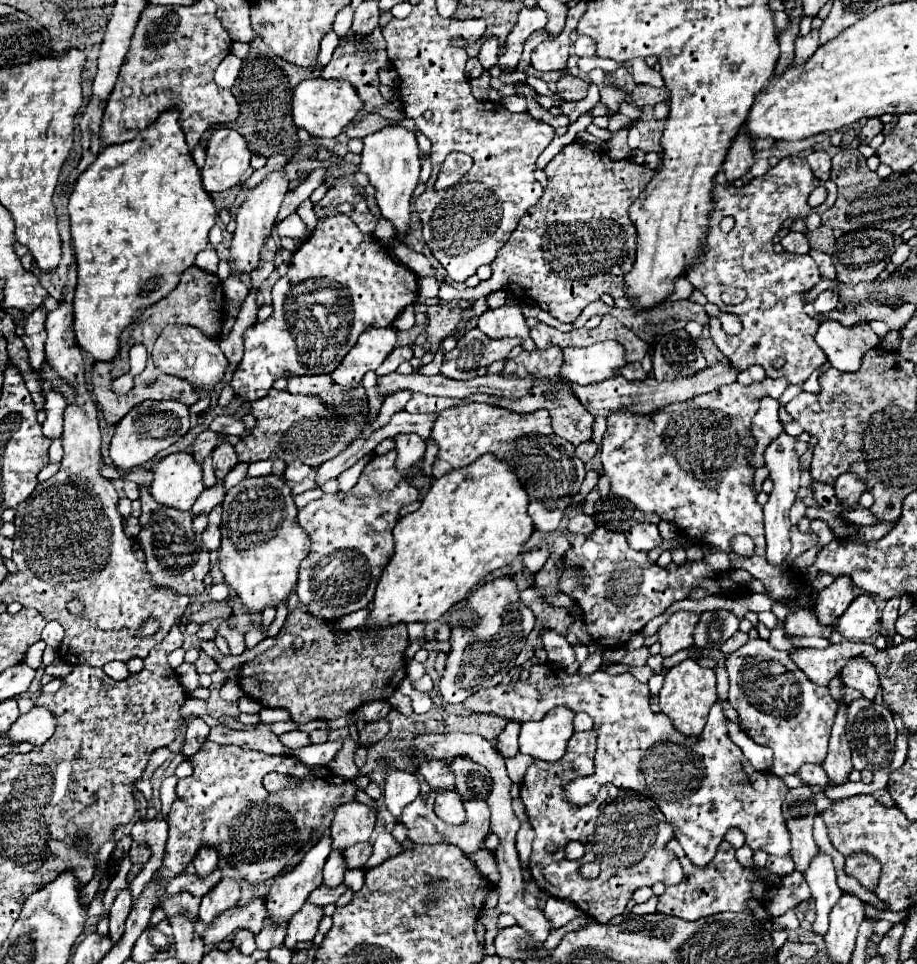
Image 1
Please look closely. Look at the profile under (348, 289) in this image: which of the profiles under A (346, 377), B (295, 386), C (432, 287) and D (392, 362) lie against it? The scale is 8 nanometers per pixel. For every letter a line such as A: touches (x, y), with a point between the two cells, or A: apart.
A: touches (356, 341)
B: touches (307, 374)
C: touches (418, 287)
D: apart

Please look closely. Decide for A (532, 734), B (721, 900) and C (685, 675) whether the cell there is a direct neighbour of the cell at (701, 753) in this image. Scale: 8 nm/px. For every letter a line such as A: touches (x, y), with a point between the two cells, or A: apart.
A: touches (548, 713)
B: touches (689, 858)
C: touches (685, 734)

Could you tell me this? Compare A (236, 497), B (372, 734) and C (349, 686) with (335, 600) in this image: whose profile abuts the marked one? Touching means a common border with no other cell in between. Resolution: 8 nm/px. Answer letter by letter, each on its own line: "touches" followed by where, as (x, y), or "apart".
A: touches (309, 546)
B: apart
C: touches (314, 616)

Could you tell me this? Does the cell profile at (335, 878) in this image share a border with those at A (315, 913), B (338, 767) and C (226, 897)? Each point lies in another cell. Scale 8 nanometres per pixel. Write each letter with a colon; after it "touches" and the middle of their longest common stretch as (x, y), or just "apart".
A: apart
B: apart
C: apart

